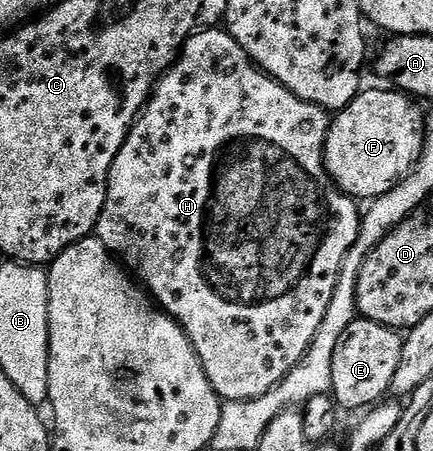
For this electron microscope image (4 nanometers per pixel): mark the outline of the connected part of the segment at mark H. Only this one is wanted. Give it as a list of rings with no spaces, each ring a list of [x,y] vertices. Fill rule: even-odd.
[[[215,26],[196,32],[182,47],[181,56],[159,81],[154,95],[130,128],[120,154],[116,154],[104,210],[98,219],[97,238],[141,281],[158,307],[173,316],[185,330],[214,393],[223,401],[255,400],[268,394],[268,390],[277,386],[298,365],[300,358],[304,358],[312,346],[312,338],[316,338],[316,330],[320,330],[320,322],[324,322],[324,314],[328,314],[328,302],[332,302],[332,290],[336,290],[336,278],[340,278],[344,254],[348,254],[348,250],[352,250],[352,242],[356,242],[356,234],[362,225],[359,201],[340,191],[326,169],[326,135],[330,121],[326,109],[301,100],[279,80],[267,76],[242,49],[240,42],[236,42],[236,38]]]

